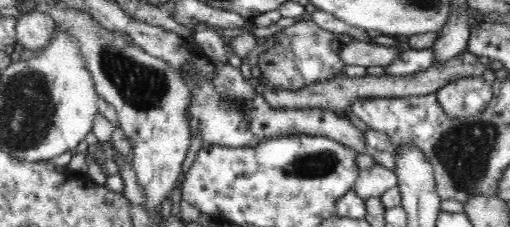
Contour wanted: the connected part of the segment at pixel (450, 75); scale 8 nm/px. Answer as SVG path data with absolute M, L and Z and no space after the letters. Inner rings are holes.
M465 50L456 57L447 59L441 64L432 64L428 69L413 73L409 76L390 76L390 74L374 76L367 73L364 76L352 78L338 74L323 82L314 82L313 84L296 87L295 89L278 87L277 89L264 92L263 96L268 102L268 105L274 109L312 108L329 109L335 112L350 107L354 101L362 101L362 99L370 99L370 97L424 96L437 92L444 85L448 85L458 79L480 77L488 68L483 60L482 56Z

